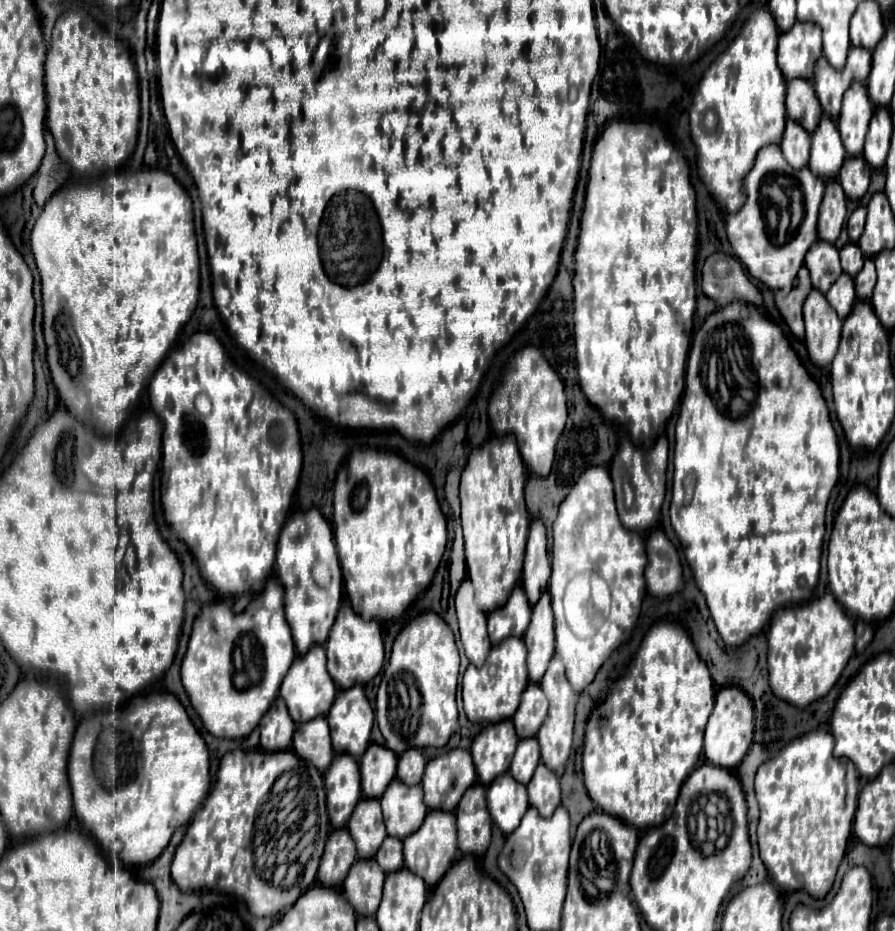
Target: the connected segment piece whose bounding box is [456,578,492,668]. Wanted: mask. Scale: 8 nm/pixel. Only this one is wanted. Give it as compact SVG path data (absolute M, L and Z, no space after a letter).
M466 578L456 594L456 616L460 624L460 638L470 664L480 668L492 648L486 632L486 614L474 602L472 582Z

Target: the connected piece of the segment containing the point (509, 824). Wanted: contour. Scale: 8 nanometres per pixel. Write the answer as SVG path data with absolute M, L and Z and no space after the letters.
M508 772L498 776L488 788L488 812L492 812L492 822L504 832L512 834L528 810L526 786L518 784Z

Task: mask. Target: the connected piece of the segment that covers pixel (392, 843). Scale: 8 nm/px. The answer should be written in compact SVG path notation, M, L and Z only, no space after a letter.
M388 836L388 838L382 842L382 846L380 846L378 854L376 854L376 862L380 864L380 868L384 868L384 874L402 870L402 868L404 868L402 840Z

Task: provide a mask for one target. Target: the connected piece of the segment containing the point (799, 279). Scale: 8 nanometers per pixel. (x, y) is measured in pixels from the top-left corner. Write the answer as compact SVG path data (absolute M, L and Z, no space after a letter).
M802 266L798 276L796 276L796 284L792 288L792 292L786 296L784 302L780 302L782 306L776 306L784 318L784 322L788 324L790 332L796 338L804 338L804 320L802 320L802 304L808 296L808 292L812 290L812 282L810 282L810 274L808 268Z

